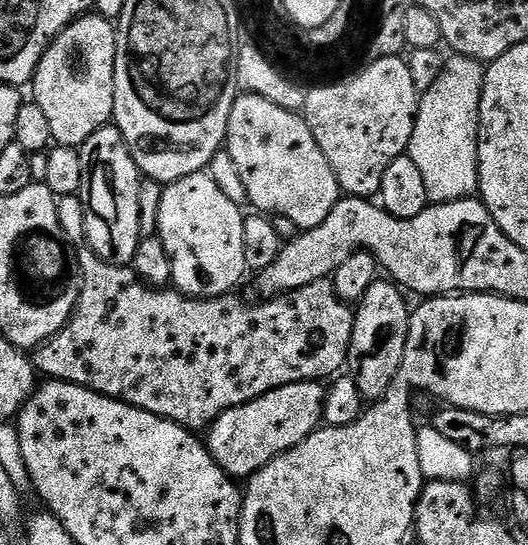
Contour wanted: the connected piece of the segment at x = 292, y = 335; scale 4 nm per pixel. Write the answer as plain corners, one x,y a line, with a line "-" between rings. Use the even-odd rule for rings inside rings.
86,243
80,244
77,273
81,278
81,284
77,290
79,302
75,308
75,316
68,321
67,326
60,333
55,337
50,337
46,345
39,346
30,354
32,365
44,378
80,385
91,389
94,393
100,393
102,397
112,397
118,401
124,401
133,407
169,419
173,423
184,425
192,431
206,430
225,411
229,411
233,407
241,407
277,387
285,387
289,383
301,383
302,381
322,382
323,377
334,378
346,366
355,315
352,306
348,302
342,301
337,295
335,286
330,280
314,281
309,283
309,287
301,287
292,293
281,293
278,297
260,300
258,302
260,305
250,305
249,302
235,297
239,295
189,297
174,287
148,287
137,279
134,268
105,263

